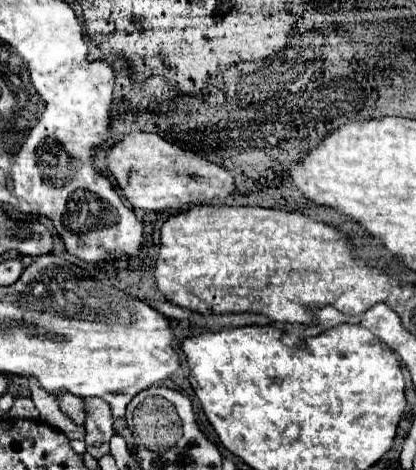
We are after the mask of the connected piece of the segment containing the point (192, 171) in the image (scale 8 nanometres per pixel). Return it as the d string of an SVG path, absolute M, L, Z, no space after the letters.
M130 132L124 136L124 140L116 142L106 156L106 164L108 170L112 172L120 194L124 194L124 198L138 210L146 210L146 212L162 212L162 210L184 210L188 206L194 204L204 204L210 202L214 198L226 198L230 192L234 192L234 178L230 176L230 172L226 172L224 168L220 168L218 164L198 156L192 150L182 150L180 146L164 140L158 134L148 134L148 132Z

